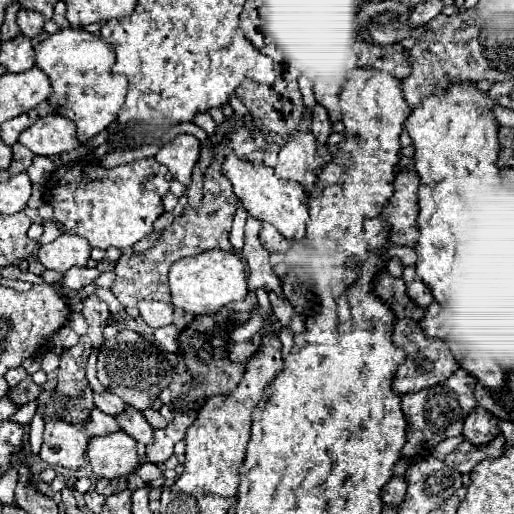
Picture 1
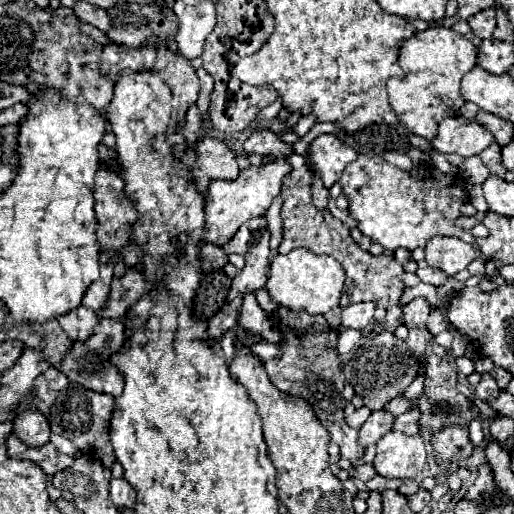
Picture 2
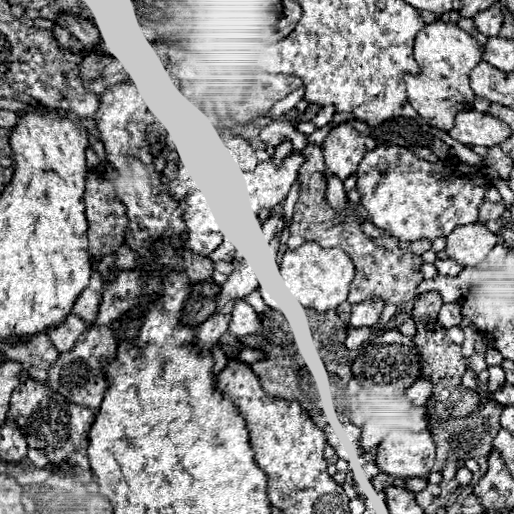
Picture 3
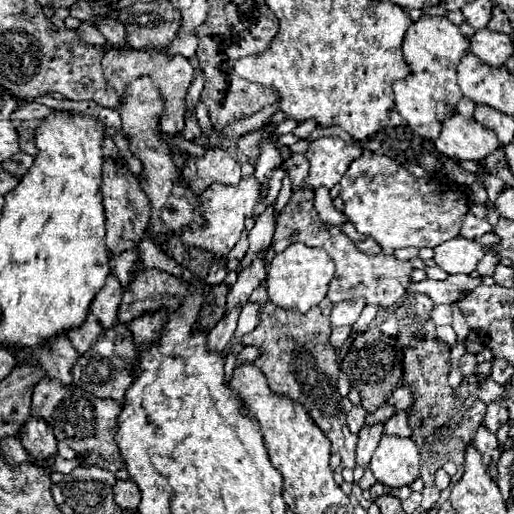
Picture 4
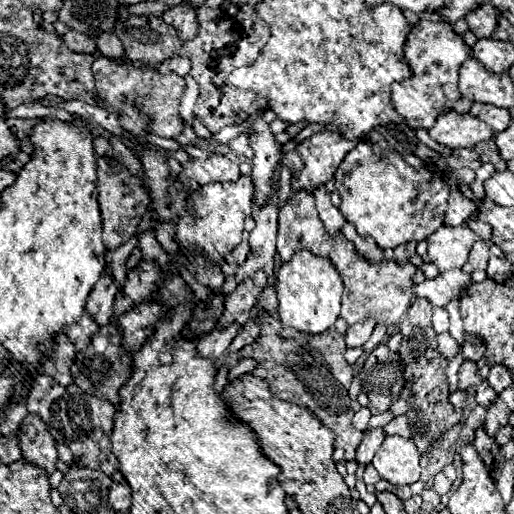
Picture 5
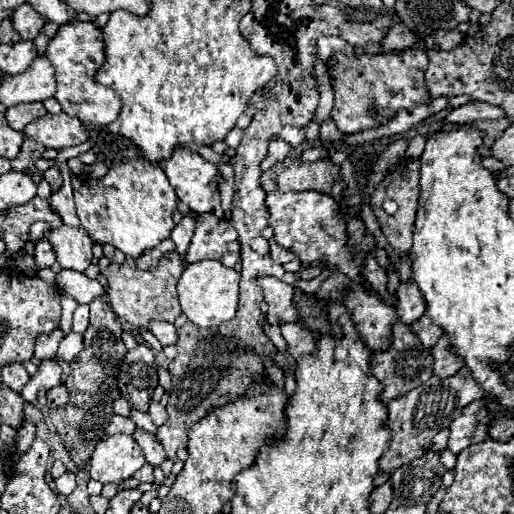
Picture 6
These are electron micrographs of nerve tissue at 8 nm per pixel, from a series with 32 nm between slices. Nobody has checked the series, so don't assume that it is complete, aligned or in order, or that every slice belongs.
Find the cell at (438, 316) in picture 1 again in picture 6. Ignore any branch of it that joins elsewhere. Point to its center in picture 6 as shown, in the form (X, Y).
(430, 334)

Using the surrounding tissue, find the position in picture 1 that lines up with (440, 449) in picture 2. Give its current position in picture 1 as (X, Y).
(73, 449)

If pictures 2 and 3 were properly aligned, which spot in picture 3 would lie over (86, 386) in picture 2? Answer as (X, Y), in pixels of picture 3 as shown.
(65, 397)

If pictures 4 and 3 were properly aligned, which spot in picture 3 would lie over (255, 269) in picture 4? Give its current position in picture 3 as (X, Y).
(246, 273)

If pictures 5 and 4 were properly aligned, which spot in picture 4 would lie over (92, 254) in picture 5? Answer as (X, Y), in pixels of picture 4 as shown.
(96, 262)

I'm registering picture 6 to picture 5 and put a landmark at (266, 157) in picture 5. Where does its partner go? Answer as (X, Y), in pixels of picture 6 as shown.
(246, 174)

